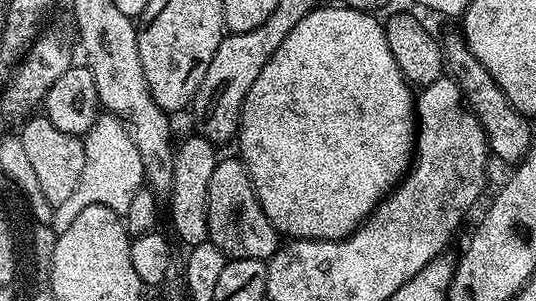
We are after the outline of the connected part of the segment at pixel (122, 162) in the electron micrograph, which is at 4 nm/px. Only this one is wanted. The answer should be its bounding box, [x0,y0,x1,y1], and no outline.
[49,114,144,236]

